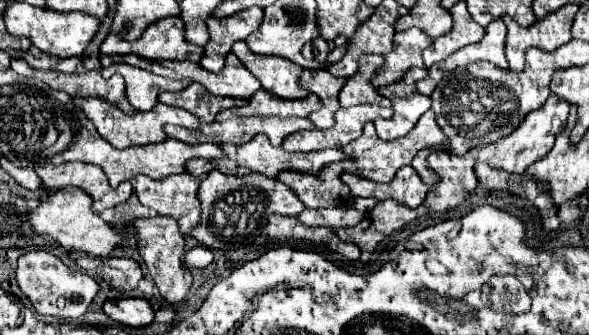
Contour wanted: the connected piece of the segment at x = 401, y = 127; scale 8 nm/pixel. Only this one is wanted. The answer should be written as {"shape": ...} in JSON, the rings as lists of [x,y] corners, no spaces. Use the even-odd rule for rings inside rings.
{"shape":[[[410,68],[408,76],[404,80],[390,84],[386,88],[380,88],[380,92],[392,100],[392,108],[394,108],[392,118],[374,120],[376,132],[382,140],[402,138],[402,134],[408,134],[408,130],[412,130],[416,126],[418,118],[426,110],[430,110],[432,100],[428,96],[418,94],[418,90],[416,90],[416,82],[426,78],[426,74],[428,74],[426,68]]]}

